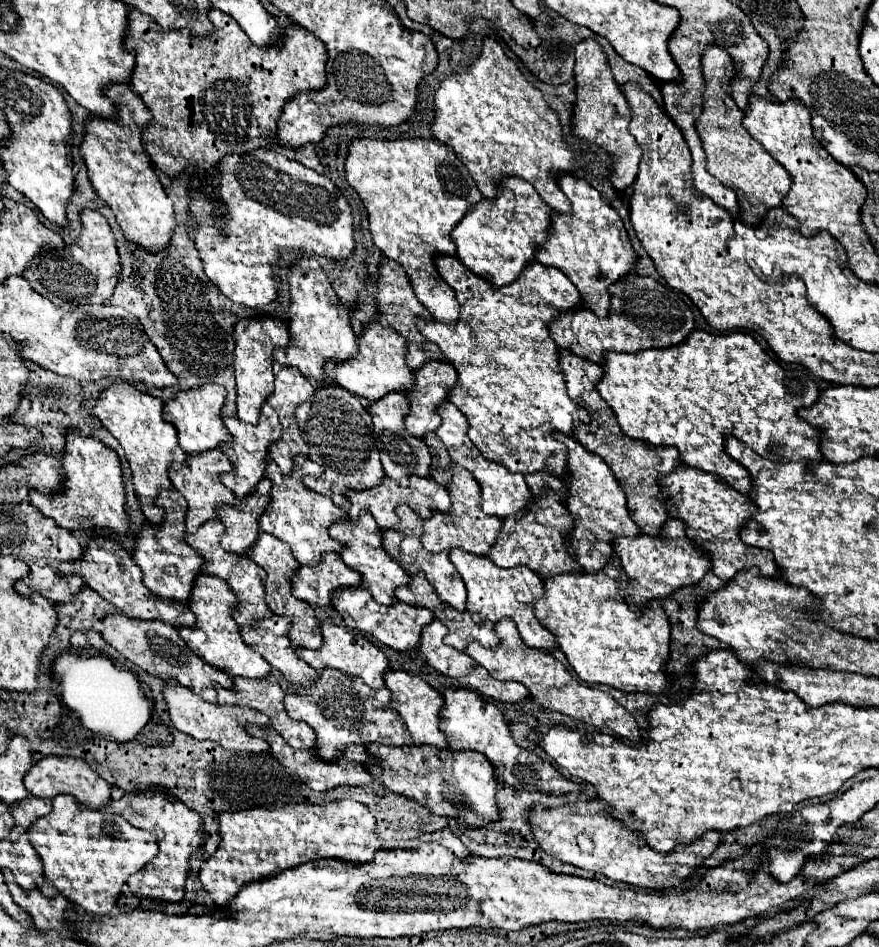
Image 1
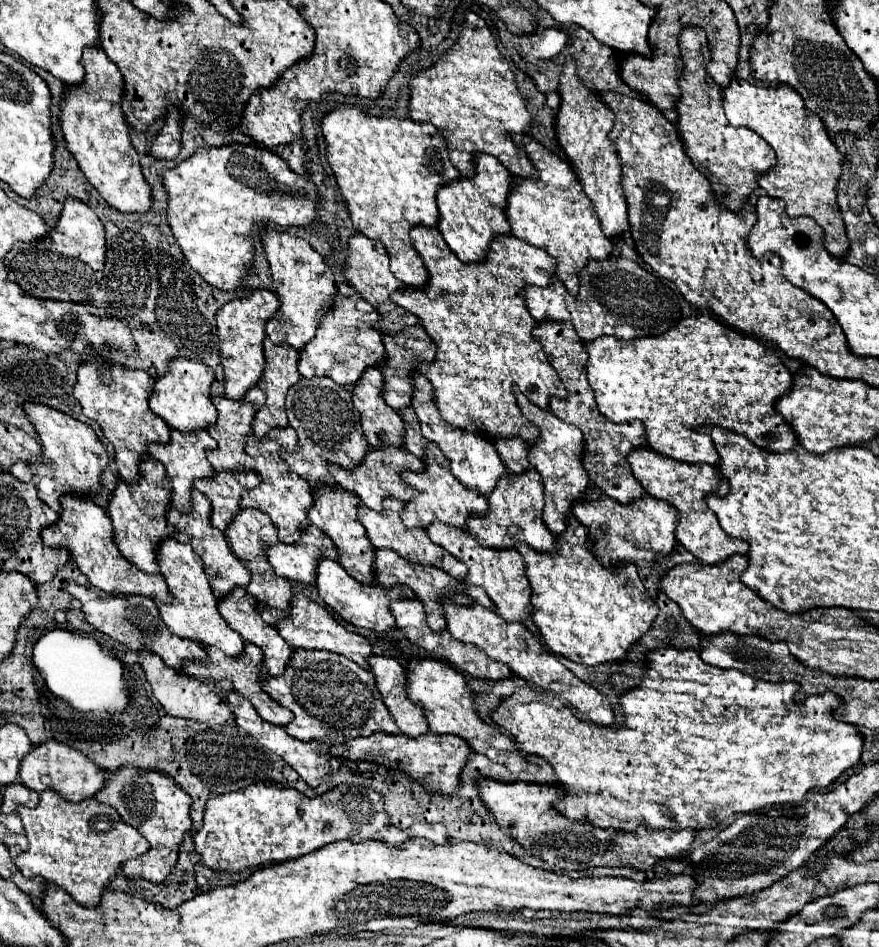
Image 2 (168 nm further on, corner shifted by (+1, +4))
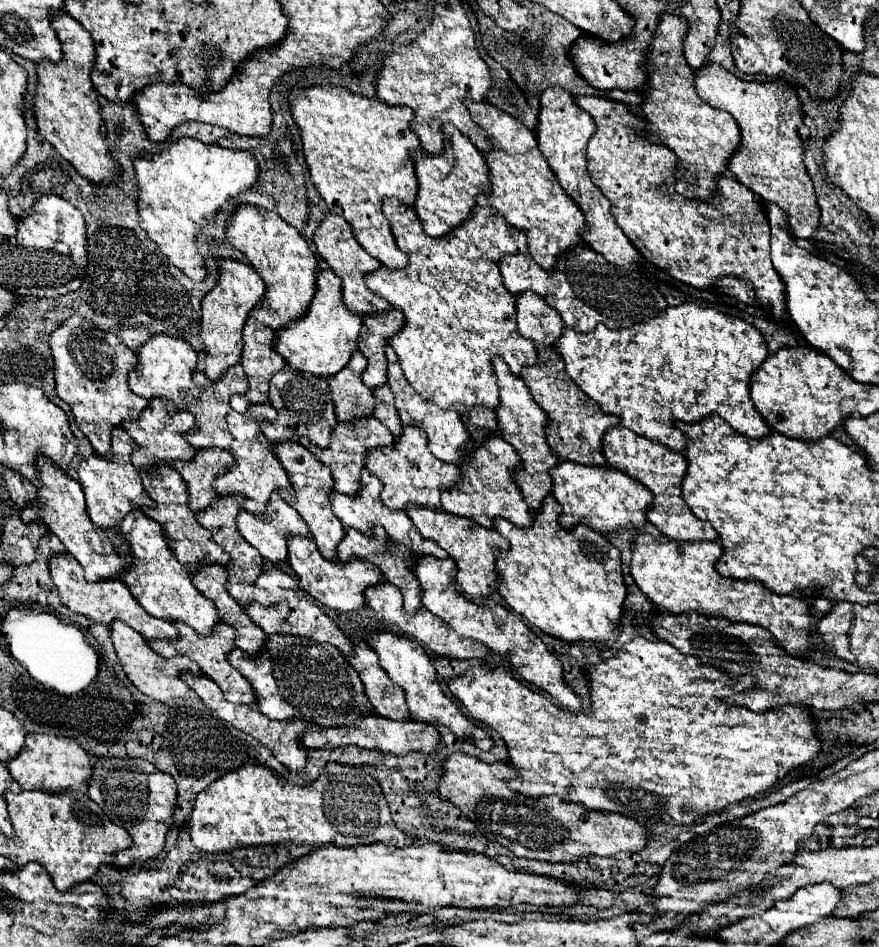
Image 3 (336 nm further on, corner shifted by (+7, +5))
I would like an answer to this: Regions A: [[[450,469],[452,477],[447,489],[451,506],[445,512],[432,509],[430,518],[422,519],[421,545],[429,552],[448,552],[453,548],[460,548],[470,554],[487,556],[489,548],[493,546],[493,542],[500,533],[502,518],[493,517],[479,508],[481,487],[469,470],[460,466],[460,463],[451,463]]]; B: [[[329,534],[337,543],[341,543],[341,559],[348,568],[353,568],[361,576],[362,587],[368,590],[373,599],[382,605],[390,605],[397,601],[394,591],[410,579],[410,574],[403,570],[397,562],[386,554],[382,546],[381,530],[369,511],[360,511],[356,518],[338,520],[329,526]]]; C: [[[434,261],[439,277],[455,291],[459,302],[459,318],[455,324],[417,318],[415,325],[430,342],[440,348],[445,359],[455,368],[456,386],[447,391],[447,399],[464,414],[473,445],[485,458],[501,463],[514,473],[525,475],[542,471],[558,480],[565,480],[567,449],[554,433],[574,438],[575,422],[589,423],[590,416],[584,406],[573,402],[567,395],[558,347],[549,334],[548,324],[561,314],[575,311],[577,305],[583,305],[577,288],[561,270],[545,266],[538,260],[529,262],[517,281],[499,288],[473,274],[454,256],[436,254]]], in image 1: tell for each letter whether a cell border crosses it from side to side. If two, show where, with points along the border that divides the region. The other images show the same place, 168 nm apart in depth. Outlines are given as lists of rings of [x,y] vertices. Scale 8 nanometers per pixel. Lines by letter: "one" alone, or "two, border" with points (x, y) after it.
A: one
B: one
C: one

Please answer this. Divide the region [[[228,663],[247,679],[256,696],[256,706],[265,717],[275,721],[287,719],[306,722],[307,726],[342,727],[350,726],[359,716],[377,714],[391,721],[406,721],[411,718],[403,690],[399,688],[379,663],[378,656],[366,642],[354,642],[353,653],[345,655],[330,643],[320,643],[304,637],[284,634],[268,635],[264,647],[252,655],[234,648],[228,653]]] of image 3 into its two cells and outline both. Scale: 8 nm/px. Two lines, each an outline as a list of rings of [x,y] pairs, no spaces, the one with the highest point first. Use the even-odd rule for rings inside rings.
[[[273,634],[267,636],[264,647],[256,655],[234,648],[227,660],[247,679],[254,690],[258,710],[271,720],[300,719],[308,727],[329,728],[350,726],[359,716],[374,713],[358,672],[330,643]]]
[[[354,642],[353,653],[345,655],[345,659],[358,672],[375,714],[391,721],[411,718],[403,690],[391,681],[366,642]]]

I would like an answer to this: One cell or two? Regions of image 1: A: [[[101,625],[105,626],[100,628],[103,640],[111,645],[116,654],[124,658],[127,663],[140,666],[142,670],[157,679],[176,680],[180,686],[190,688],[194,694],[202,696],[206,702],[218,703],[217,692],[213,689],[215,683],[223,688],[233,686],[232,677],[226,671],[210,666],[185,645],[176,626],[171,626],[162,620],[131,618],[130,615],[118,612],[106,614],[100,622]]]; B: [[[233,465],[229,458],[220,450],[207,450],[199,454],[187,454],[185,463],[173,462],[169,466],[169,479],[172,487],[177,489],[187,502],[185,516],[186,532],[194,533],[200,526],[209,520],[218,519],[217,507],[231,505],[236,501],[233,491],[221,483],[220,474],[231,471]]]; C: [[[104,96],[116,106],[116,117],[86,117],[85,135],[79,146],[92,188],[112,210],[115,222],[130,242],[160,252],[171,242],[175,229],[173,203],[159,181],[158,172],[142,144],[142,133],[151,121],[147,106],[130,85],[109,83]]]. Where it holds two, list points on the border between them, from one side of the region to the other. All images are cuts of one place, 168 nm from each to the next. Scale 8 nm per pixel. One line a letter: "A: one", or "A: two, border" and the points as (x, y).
A: one
B: one
C: one

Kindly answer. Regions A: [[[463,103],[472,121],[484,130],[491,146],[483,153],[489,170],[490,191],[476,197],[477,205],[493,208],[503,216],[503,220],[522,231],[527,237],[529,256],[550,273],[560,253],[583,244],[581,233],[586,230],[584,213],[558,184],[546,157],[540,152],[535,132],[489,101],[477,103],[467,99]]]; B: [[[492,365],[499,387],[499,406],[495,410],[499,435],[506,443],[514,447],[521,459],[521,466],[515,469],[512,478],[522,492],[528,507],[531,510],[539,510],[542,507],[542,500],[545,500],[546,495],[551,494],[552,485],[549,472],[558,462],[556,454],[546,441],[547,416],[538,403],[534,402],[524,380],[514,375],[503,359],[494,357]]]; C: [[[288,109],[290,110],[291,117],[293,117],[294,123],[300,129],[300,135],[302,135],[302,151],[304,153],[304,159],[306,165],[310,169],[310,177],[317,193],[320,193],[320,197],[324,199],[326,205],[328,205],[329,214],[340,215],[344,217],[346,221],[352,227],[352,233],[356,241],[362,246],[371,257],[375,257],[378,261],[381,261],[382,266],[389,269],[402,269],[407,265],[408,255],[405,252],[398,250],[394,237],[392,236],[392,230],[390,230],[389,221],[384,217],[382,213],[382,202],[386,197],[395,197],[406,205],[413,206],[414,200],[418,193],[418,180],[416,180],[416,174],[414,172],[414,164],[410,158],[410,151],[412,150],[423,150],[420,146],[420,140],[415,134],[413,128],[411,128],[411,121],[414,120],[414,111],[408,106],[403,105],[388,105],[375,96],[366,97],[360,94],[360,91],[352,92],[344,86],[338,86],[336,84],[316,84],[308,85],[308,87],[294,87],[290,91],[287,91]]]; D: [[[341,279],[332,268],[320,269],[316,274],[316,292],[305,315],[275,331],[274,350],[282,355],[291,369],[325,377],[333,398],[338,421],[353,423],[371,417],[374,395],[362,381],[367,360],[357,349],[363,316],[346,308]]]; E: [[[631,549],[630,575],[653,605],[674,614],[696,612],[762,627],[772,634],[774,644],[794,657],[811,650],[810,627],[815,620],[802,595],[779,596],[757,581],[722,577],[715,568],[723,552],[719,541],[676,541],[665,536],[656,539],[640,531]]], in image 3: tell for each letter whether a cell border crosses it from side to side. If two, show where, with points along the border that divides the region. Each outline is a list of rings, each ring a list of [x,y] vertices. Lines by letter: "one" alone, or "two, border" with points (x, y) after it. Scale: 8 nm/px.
A: one
B: one
C: one
D: two, border (356, 348), (348, 362), (326, 378)
E: one

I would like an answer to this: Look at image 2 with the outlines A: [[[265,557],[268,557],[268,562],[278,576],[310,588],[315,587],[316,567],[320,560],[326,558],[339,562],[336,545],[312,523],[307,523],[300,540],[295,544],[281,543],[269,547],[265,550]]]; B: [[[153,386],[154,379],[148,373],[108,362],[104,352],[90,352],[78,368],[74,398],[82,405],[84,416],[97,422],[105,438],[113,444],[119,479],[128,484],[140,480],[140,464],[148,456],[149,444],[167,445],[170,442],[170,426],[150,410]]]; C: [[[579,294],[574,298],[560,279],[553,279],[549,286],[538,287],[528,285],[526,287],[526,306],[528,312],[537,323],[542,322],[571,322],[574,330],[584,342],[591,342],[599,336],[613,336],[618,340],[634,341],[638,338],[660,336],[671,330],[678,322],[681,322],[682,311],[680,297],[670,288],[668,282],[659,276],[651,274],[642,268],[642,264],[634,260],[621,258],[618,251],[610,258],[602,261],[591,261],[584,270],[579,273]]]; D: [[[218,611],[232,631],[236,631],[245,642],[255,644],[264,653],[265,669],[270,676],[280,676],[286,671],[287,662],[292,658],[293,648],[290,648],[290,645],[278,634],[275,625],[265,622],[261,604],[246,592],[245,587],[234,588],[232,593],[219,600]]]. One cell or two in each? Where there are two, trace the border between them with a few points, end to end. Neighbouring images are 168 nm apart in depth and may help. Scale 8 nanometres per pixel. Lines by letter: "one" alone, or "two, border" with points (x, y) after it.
A: one
B: one
C: one
D: one

